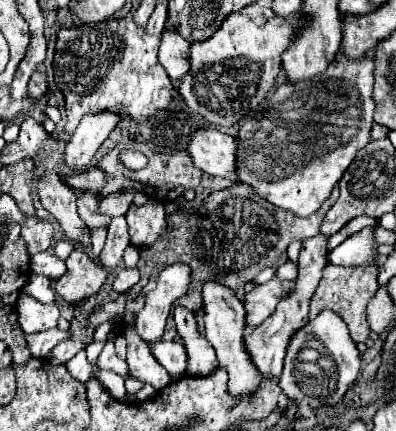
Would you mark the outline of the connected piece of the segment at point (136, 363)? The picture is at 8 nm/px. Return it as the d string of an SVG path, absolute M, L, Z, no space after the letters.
M135 324L125 326L123 338L127 340L127 370L131 378L137 378L145 384L151 384L155 390L167 386L171 382L169 372L149 354L149 344L135 332Z

